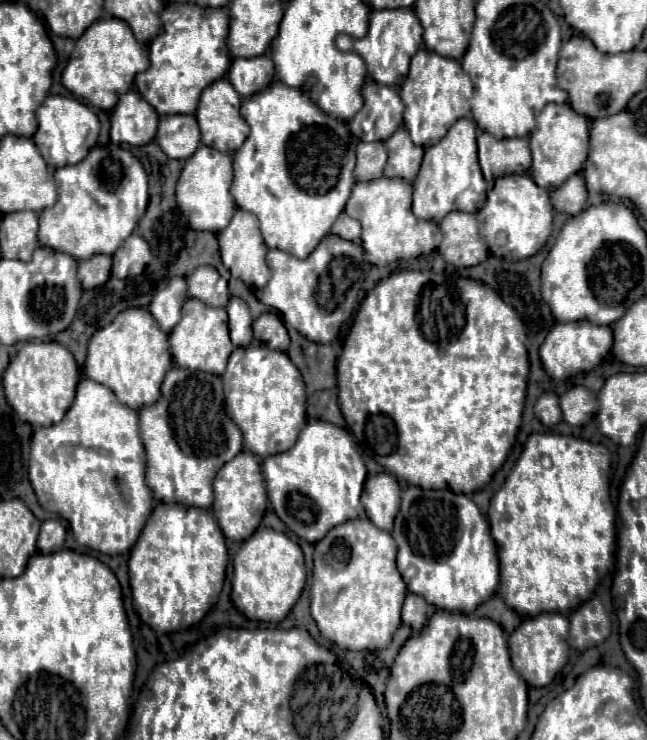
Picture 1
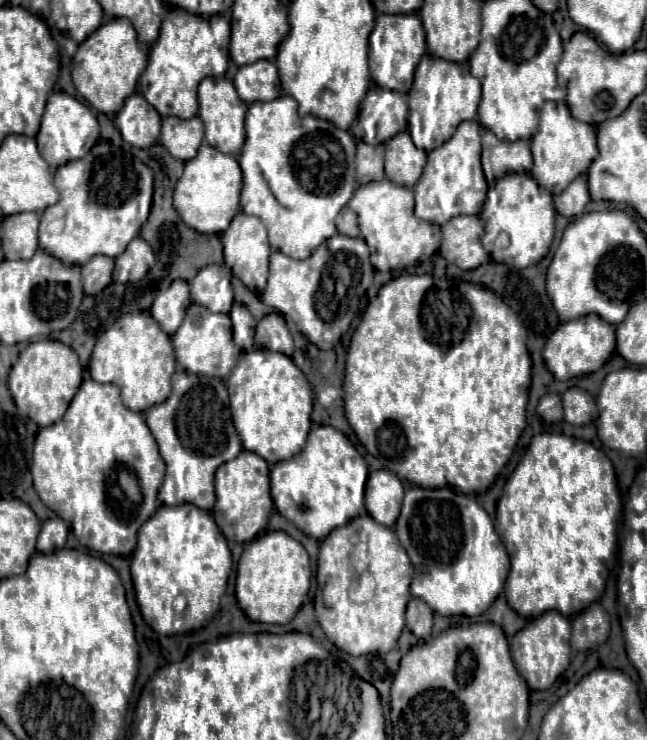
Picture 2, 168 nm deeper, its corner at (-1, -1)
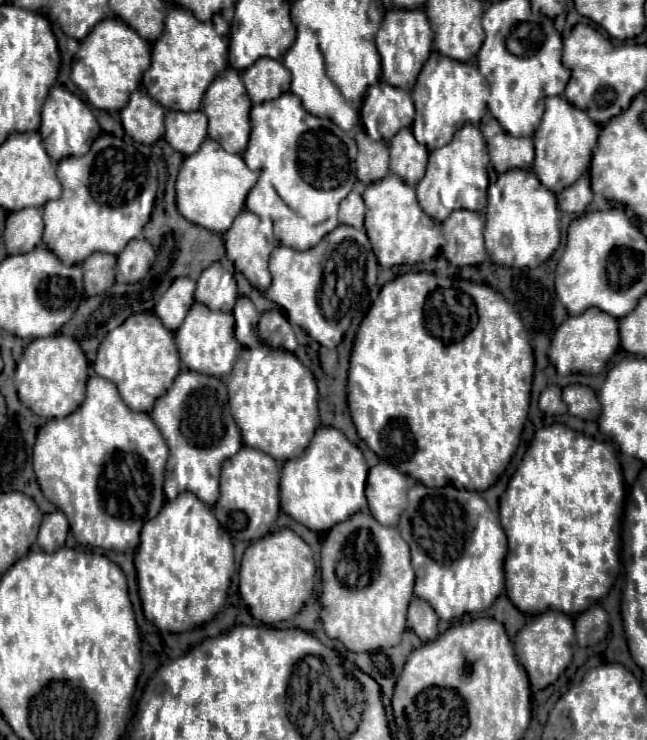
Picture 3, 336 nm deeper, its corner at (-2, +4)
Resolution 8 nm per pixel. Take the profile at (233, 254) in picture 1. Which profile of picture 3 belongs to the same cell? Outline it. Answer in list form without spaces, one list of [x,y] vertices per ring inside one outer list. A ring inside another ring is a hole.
[[[244,209],[238,213],[238,217],[234,219],[232,227],[224,233],[224,243],[226,243],[226,255],[228,259],[234,263],[234,269],[240,271],[248,281],[250,285],[254,285],[258,291],[266,291],[268,285],[270,285],[270,271],[268,271],[268,257],[272,253],[272,249],[278,245],[274,235],[266,235],[262,231],[262,219]]]

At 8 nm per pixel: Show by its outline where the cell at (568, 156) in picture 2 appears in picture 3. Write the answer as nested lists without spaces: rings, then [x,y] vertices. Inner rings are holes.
[[[562,95],[548,97],[544,103],[546,103],[546,111],[542,123],[534,133],[534,149],[536,149],[534,173],[542,181],[542,185],[546,185],[554,193],[560,193],[560,189],[572,185],[576,177],[588,171],[592,151],[598,141],[600,125],[596,125],[584,111],[570,105]]]

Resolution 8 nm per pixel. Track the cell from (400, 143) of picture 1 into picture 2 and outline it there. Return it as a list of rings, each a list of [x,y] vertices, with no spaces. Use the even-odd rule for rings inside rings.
[[[399,132],[385,144],[385,174],[395,184],[413,188],[425,168],[427,154],[411,142],[409,132]]]

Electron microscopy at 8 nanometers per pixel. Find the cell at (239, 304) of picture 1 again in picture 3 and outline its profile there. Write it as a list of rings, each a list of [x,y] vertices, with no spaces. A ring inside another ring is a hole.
[[[238,297],[232,315],[236,319],[236,339],[244,347],[258,347],[260,341],[258,341],[256,325],[258,325],[260,313],[256,311],[254,303],[248,297]]]

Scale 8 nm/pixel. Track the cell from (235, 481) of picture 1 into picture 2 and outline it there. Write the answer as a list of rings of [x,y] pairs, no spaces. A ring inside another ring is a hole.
[[[243,450],[237,458],[219,466],[215,476],[215,492],[217,504],[213,508],[213,518],[229,542],[251,542],[267,528],[269,516],[273,512],[269,492],[269,464],[255,452]]]

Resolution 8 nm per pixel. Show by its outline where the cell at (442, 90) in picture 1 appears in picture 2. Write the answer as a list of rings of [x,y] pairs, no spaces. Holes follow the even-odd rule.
[[[425,54],[417,66],[413,88],[409,90],[409,134],[417,148],[431,152],[451,138],[457,124],[477,118],[477,106],[481,102],[481,82],[469,72],[469,64],[463,62],[461,70],[457,62]]]

